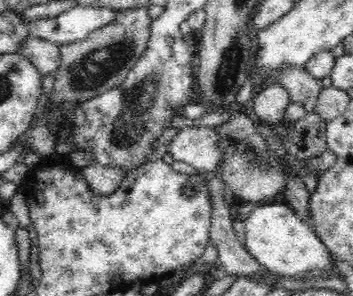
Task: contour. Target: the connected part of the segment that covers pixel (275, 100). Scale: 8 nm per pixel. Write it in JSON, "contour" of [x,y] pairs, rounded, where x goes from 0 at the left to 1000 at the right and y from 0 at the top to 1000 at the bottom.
{"contour":[[[771,270],[728,304],[714,351],[737,412],[799,416],[810,361],[824,345],[819,311],[788,277]]]}

